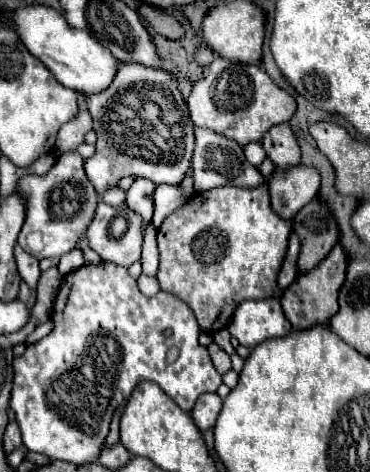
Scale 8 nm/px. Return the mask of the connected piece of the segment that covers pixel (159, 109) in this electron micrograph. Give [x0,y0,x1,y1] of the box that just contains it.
[84,61,194,195]

